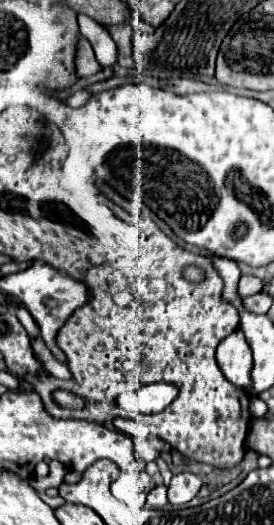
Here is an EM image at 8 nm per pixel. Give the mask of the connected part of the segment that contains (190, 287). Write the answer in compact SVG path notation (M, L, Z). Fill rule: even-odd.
M140 219L138 223L122 225L122 233L118 233L118 237L110 237L110 241L98 241L98 237L90 237L90 233L82 233L82 237L90 241L90 253L86 253L86 257L90 257L90 265L82 261L82 283L86 281L88 301L84 307L78 307L68 317L68 321L64 323L64 327L58 331L58 337L56 337L56 345L64 351L68 359L68 369L72 373L72 379L60 381L50 375L24 377L34 387L34 391L38 391L38 395L42 397L44 409L58 419L84 419L84 421L94 421L98 425L110 425L112 419L116 417L128 417L128 413L122 413L122 409L112 405L112 401L122 391L138 389L146 383L170 381L172 385L178 387L176 401L172 401L158 415L140 415L138 419L150 425L154 435L168 441L176 451L180 451L188 459L194 459L218 469L236 467L244 459L244 439L250 423L250 399L244 395L244 407L242 407L242 401L240 401L242 389L230 383L216 363L218 343L238 327L238 319L240 319L234 305L230 305L230 301L222 297L224 283L216 273L216 269L202 255L196 255L176 245L152 221ZM188 265L202 267L206 279L200 283L186 281L182 271ZM118 291L128 291L134 297L132 303L126 307L118 307L114 303L114 295ZM60 387L72 389L74 393L98 403L96 407L86 407L82 411L60 409L58 405L50 403L50 393Z

